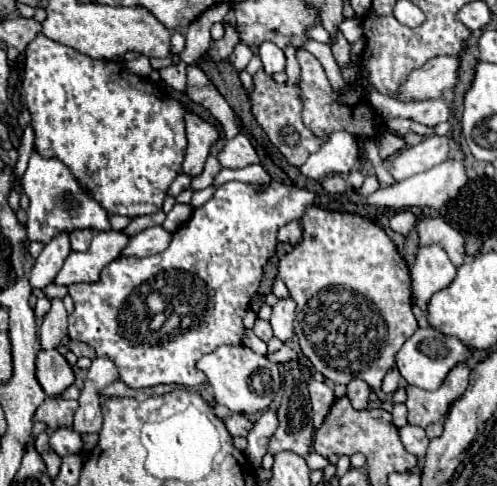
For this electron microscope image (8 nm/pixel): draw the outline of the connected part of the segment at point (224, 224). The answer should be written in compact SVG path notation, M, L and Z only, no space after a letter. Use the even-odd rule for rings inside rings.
M272 180L264 192L242 182L228 182L218 186L216 194L204 206L196 208L190 220L178 232L174 232L174 238L164 252L146 258L120 256L102 270L98 282L70 284L70 296L76 308L74 314L70 314L68 336L72 340L90 344L96 350L96 356L110 358L118 368L120 380L130 388L148 388L156 384L182 384L196 390L208 388L208 378L202 370L196 368L196 362L222 344L242 344L242 318L246 314L250 296L260 286L264 266L276 252L276 232L280 226L292 220L300 220L304 210L312 206L314 198L316 194L308 192L306 188L286 186L276 180ZM166 286L180 288L180 294L170 300L170 306L164 312L168 314L170 310L170 316L166 316L164 324L178 324L176 338L164 338L162 332L150 332L150 322L154 316L148 312L146 304L142 308L142 288L154 288L148 292L152 294L162 292Z

